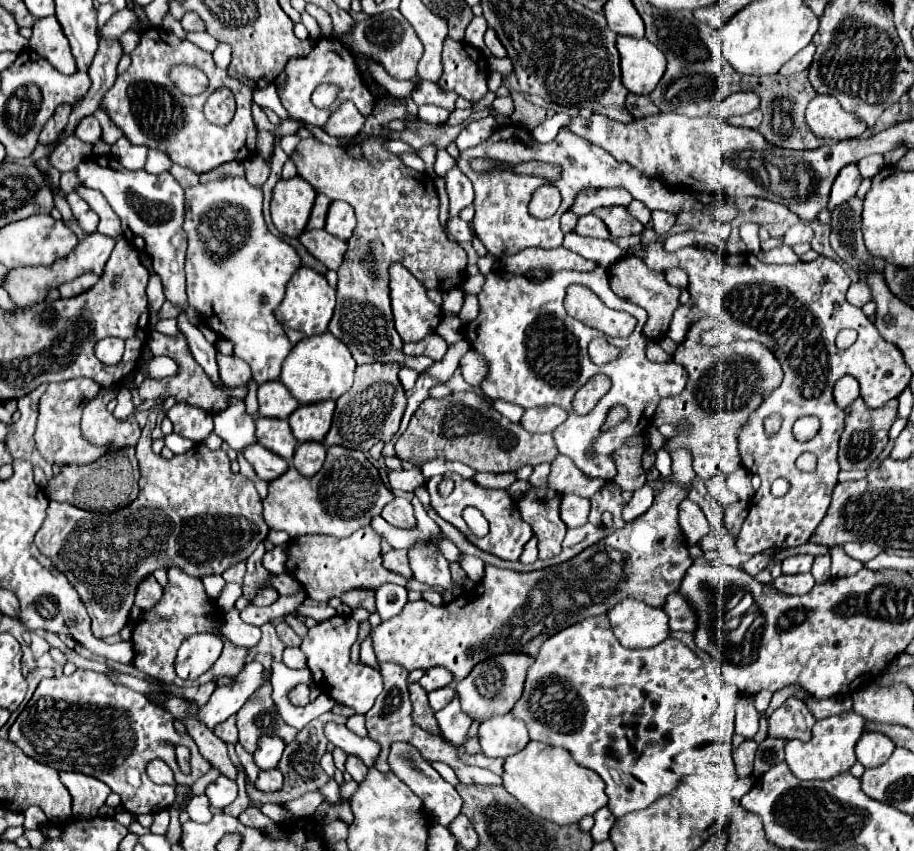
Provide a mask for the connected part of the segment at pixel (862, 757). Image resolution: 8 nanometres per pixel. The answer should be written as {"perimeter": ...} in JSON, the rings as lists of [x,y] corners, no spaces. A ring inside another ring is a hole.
{"perimeter":[[[866,731],[856,743],[856,757],[864,767],[878,767],[888,761],[894,751],[890,737],[878,731]]]}

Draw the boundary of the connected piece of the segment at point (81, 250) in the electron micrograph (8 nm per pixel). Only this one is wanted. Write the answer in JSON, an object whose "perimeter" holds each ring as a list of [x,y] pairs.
{"perimeter":[[[92,233],[92,235],[86,235],[82,241],[78,241],[78,245],[72,249],[70,257],[64,257],[62,261],[54,261],[54,265],[50,267],[20,267],[20,269],[12,269],[10,275],[8,275],[8,281],[6,281],[6,291],[10,293],[12,301],[18,305],[18,307],[30,307],[30,305],[36,305],[38,301],[46,299],[48,291],[50,289],[56,289],[60,287],[62,283],[66,281],[74,281],[76,277],[80,277],[82,273],[96,273],[96,275],[102,275],[102,269],[114,249],[116,241],[106,237],[106,235],[100,235],[100,233]]]}

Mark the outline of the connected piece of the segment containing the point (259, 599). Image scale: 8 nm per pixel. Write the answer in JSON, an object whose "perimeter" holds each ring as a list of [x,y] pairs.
{"perimeter":[[[266,587],[266,589],[260,589],[256,593],[256,597],[252,599],[252,603],[260,607],[260,605],[272,605],[276,599],[278,599],[278,591],[272,589],[272,587]]]}

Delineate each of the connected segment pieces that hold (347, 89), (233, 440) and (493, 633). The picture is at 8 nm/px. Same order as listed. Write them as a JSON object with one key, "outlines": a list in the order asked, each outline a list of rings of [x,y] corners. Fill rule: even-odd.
{"outlines":[[[[320,39],[316,43],[316,47],[306,55],[306,57],[296,57],[296,59],[290,59],[288,65],[286,65],[286,73],[288,73],[288,83],[286,87],[280,91],[280,101],[282,105],[286,107],[286,111],[294,117],[294,119],[304,119],[312,125],[318,125],[318,127],[324,127],[330,113],[344,101],[352,101],[360,113],[364,117],[368,117],[374,109],[374,97],[371,92],[366,89],[366,85],[362,83],[362,75],[354,63],[354,55],[352,51],[342,45],[338,39]],[[322,83],[334,83],[334,85],[340,85],[340,95],[338,99],[334,101],[334,105],[328,109],[318,109],[312,105],[310,101],[310,95],[312,91],[322,85]]],[[[230,397],[226,411],[214,415],[214,433],[238,453],[258,441],[254,437],[254,419],[246,413],[244,401],[236,397]]],[[[678,449],[670,453],[672,457],[672,477],[670,479],[660,479],[662,487],[654,497],[652,507],[640,515],[638,519],[626,523],[622,529],[614,531],[612,535],[604,537],[596,545],[584,549],[580,555],[574,559],[546,567],[540,571],[532,573],[518,573],[518,571],[508,571],[508,569],[498,569],[486,565],[486,577],[478,585],[472,587],[470,591],[462,593],[458,599],[446,603],[446,605],[430,605],[428,601],[420,599],[416,603],[408,603],[400,615],[382,621],[378,627],[372,629],[372,647],[380,663],[392,661],[402,665],[408,671],[414,669],[430,669],[430,667],[446,667],[450,673],[454,673],[454,681],[462,681],[470,669],[504,651],[516,651],[516,653],[528,653],[528,655],[538,655],[540,645],[550,639],[554,633],[594,615],[604,615],[608,613],[620,599],[638,599],[648,603],[650,607],[662,607],[664,599],[670,593],[676,593],[682,577],[686,575],[688,567],[692,565],[692,557],[688,553],[688,547],[684,543],[684,535],[678,527],[678,505],[682,499],[688,497],[690,493],[690,483],[694,481],[696,473],[692,469],[692,457],[686,449]]]]}

